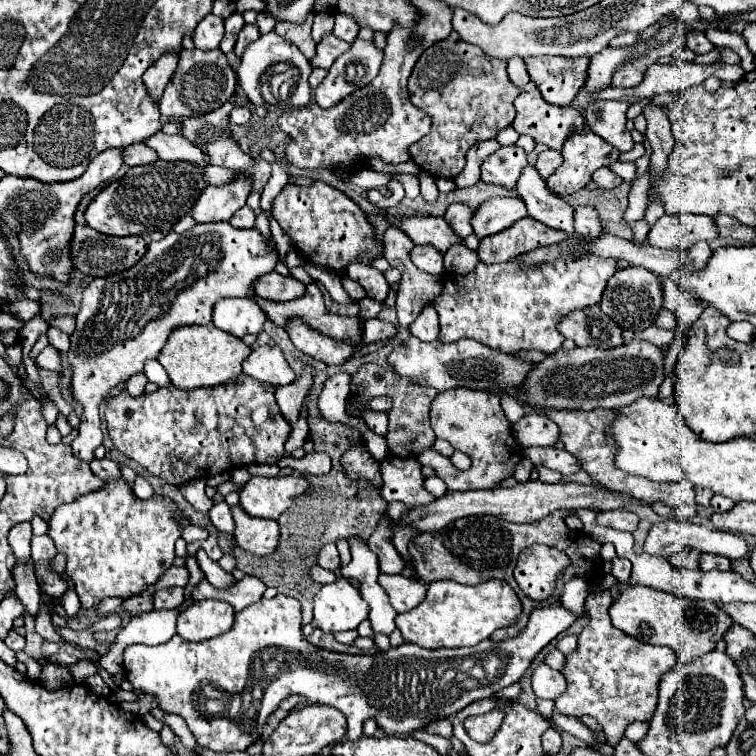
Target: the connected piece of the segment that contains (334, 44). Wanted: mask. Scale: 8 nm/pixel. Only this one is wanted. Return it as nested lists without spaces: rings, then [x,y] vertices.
[[[327,35],[327,37],[323,37],[321,43],[317,45],[317,55],[315,55],[315,59],[311,61],[311,65],[313,65],[313,67],[329,69],[329,67],[335,63],[335,59],[337,59],[339,55],[343,55],[345,51],[349,51],[349,43],[337,39],[335,35]]]

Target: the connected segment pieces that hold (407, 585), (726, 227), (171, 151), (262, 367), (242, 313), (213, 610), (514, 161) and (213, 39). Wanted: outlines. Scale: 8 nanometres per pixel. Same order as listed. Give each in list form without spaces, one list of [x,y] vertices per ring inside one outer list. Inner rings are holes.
[[[379,575],[379,585],[389,595],[389,601],[397,613],[417,607],[427,593],[427,585],[423,581],[405,575]]]
[[[713,215],[719,239],[727,243],[749,243],[755,239],[755,229],[737,223],[737,219],[729,219],[729,215]]]
[[[159,131],[151,139],[147,139],[145,145],[155,149],[165,161],[185,161],[201,169],[209,165],[209,157],[203,155],[203,151],[195,143],[189,143],[189,139],[185,139],[183,135],[165,135],[163,131]]]
[[[264,345],[253,349],[243,365],[243,373],[274,387],[287,385],[296,379],[278,346]]]
[[[221,299],[213,307],[213,325],[235,337],[245,337],[247,333],[259,333],[267,321],[261,307],[249,299]]]
[[[195,601],[189,609],[179,613],[177,633],[185,641],[205,641],[231,629],[233,607],[223,601]]]
[[[515,145],[501,147],[483,161],[481,181],[511,189],[517,183],[521,171],[527,163],[527,154],[523,149],[515,147]]]
[[[207,15],[195,29],[193,41],[197,49],[217,49],[223,39],[223,19]]]

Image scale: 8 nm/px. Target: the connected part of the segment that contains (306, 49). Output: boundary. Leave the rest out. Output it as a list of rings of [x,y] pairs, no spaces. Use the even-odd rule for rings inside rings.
[[[309,17],[303,25],[293,25],[293,23],[277,23],[275,25],[275,33],[281,35],[283,39],[289,39],[291,43],[295,43],[299,47],[299,51],[311,61],[315,55],[315,41],[311,39],[311,23],[313,17]]]

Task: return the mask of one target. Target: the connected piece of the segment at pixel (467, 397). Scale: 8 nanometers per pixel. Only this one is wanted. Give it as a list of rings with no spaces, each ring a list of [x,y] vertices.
[[[449,389],[449,391],[443,391],[443,393],[437,393],[437,397],[433,399],[431,403],[431,427],[435,431],[437,437],[449,441],[455,450],[459,450],[467,454],[471,459],[471,469],[467,471],[459,471],[457,467],[453,467],[453,463],[439,455],[437,451],[433,449],[427,449],[425,453],[421,453],[417,459],[421,463],[427,463],[435,469],[435,475],[439,479],[445,481],[447,485],[447,491],[471,491],[471,489],[493,489],[497,487],[503,479],[511,477],[513,475],[513,467],[521,461],[521,449],[517,445],[517,441],[513,439],[511,435],[511,423],[509,419],[505,417],[503,409],[501,409],[501,403],[499,403],[499,397],[489,393],[489,391],[473,391],[473,389]]]

